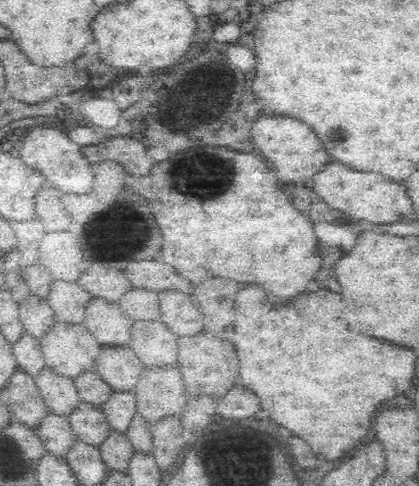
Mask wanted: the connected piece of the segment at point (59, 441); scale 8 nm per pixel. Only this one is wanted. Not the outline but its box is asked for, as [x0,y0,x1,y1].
[36,413,76,457]

